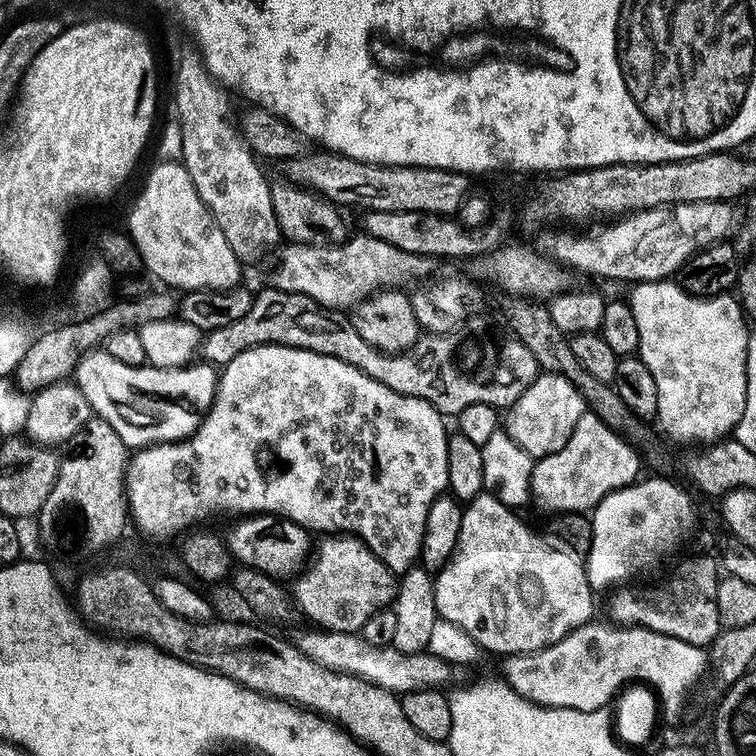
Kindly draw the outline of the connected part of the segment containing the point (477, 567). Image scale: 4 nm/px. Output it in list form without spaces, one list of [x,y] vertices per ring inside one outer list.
[[[485,490],[471,500],[464,508],[462,514],[462,530],[458,530],[458,546],[454,546],[454,554],[446,562],[446,566],[435,573],[434,576],[434,598],[436,599],[436,615],[439,619],[458,626],[463,632],[475,642],[477,649],[488,652],[497,652],[500,658],[518,656],[521,652],[537,652],[548,648],[551,644],[557,644],[562,638],[566,638],[576,628],[589,623],[592,616],[592,596],[594,590],[588,585],[588,573],[585,565],[580,560],[570,558],[570,554],[558,554],[550,546],[546,546],[543,535],[531,532],[518,517],[511,507],[502,503],[491,492]]]

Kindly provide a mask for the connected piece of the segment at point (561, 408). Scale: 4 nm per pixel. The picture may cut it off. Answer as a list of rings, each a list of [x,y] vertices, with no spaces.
[[[539,373],[526,391],[507,411],[504,429],[511,440],[532,459],[537,460],[564,449],[578,422],[587,415],[587,404],[565,376]]]

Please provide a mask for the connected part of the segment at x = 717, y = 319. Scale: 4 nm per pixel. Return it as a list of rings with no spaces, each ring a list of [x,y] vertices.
[[[649,280],[635,285],[632,297],[627,297],[626,303],[634,318],[635,328],[638,330],[639,346],[637,353],[650,370],[651,377],[654,378],[654,384],[658,389],[658,412],[657,425],[660,424],[669,441],[674,440],[678,444],[700,444],[699,446],[708,446],[713,443],[719,443],[726,437],[729,437],[736,429],[738,422],[746,410],[746,362],[748,361],[748,338],[750,335],[743,307],[735,295],[725,294],[722,296],[710,296],[701,298],[691,296],[685,288],[681,288],[679,283],[667,280]]]

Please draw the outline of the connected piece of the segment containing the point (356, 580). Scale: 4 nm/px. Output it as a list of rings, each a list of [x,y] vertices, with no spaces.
[[[332,534],[324,540],[321,544],[317,543],[314,548],[314,555],[311,557],[310,563],[295,577],[294,583],[296,583],[296,596],[294,592],[294,604],[297,609],[300,608],[313,620],[313,625],[319,626],[321,629],[327,630],[329,632],[354,632],[359,633],[363,629],[364,623],[369,620],[369,618],[378,611],[387,609],[389,605],[393,603],[394,600],[394,585],[397,583],[398,576],[397,573],[389,570],[384,563],[373,554],[373,552],[368,549],[366,545],[360,540],[357,540],[353,536],[347,534]]]

